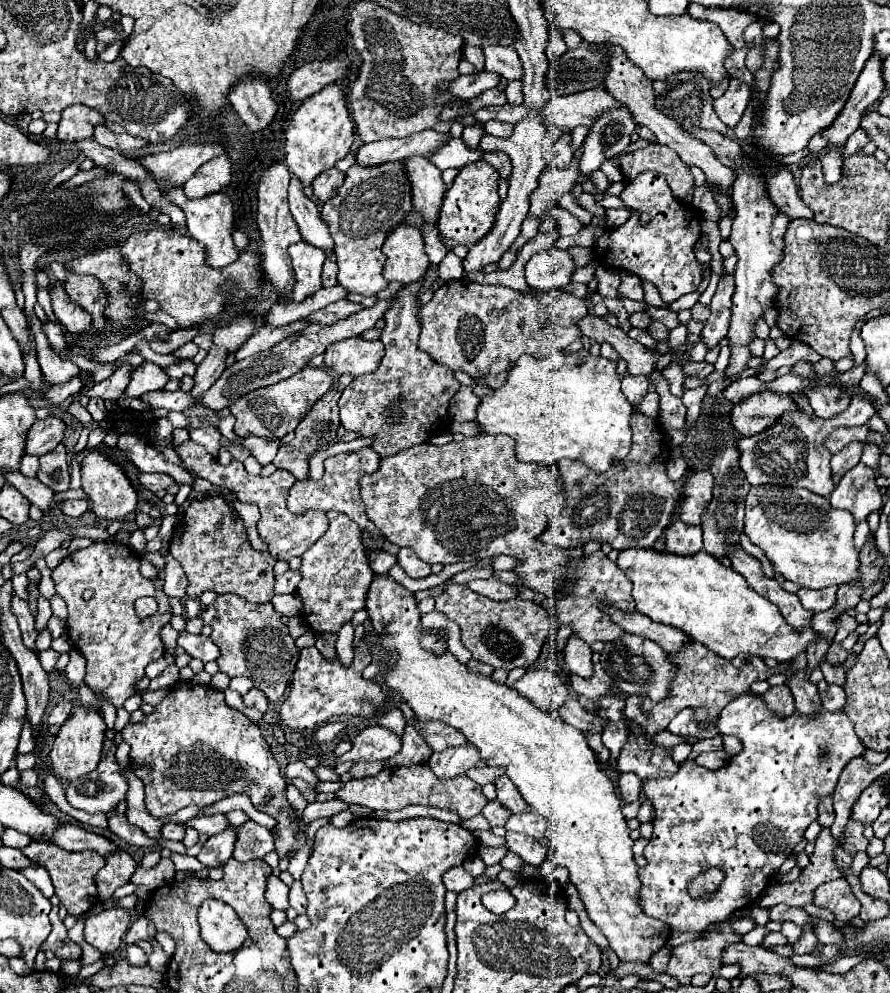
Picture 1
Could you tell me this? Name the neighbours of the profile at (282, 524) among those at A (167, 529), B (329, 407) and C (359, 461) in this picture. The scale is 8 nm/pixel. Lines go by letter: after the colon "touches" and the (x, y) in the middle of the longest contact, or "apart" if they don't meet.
A: apart
B: touches (288, 471)
C: touches (302, 512)

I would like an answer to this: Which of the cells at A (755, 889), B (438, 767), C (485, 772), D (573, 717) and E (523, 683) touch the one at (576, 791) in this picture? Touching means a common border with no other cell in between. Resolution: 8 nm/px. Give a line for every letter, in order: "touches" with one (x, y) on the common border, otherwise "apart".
A: touches (642, 906)
B: touches (478, 751)
C: touches (497, 766)
D: touches (566, 722)
E: touches (530, 700)

